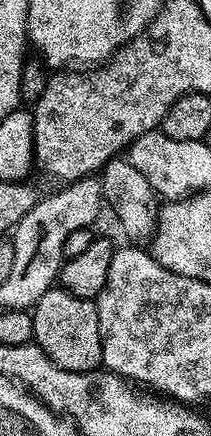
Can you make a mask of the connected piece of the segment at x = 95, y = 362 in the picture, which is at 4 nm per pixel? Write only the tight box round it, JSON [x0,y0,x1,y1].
[32,288,102,372]

